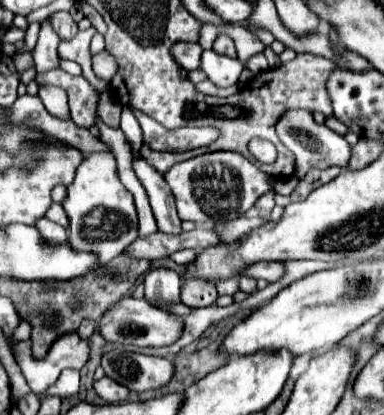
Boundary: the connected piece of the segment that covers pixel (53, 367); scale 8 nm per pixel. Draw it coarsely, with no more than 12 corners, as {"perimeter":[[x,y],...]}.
{"perimeter":[[77,331],[61,335],[43,359],[29,339],[15,359],[35,395],[43,395],[63,369],[81,369],[89,341]]}

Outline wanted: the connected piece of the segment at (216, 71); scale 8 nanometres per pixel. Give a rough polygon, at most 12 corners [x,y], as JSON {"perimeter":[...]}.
{"perimeter":[[203,51],[201,69],[217,87],[235,85],[245,65]]}

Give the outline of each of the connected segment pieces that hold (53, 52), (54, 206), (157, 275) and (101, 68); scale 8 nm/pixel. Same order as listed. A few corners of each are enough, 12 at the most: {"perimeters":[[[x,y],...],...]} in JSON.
{"perimeters":[[[41,21],[32,54],[37,71],[59,65],[59,35]],[[51,203],[45,217],[69,225],[67,215],[59,203]],[[151,267],[145,299],[179,301],[181,277],[171,267]],[[107,51],[93,55],[93,73],[109,81],[115,59]]]}

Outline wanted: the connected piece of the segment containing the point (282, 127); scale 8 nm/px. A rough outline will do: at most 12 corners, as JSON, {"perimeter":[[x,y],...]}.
{"perimeter":[[303,109],[277,123],[295,175],[349,167],[351,145]]}

